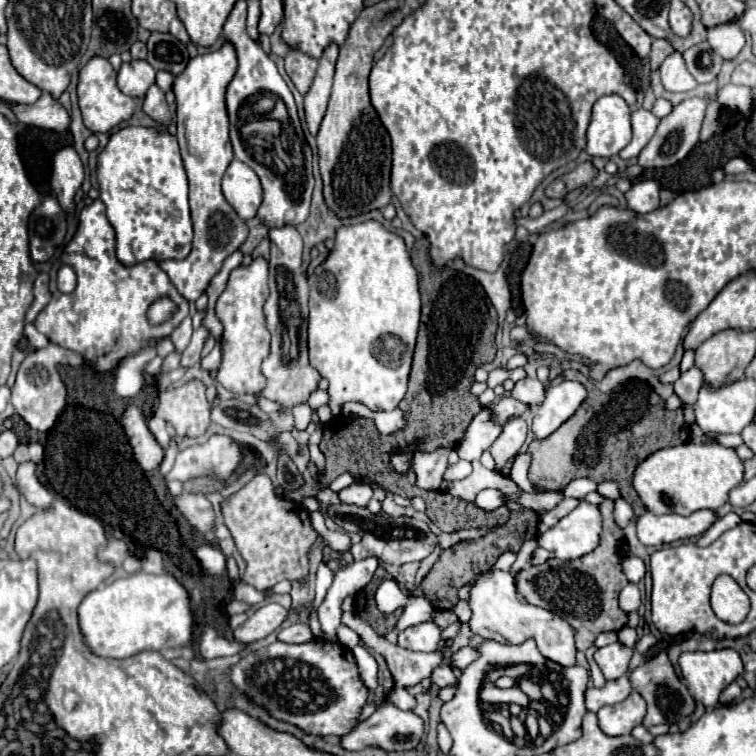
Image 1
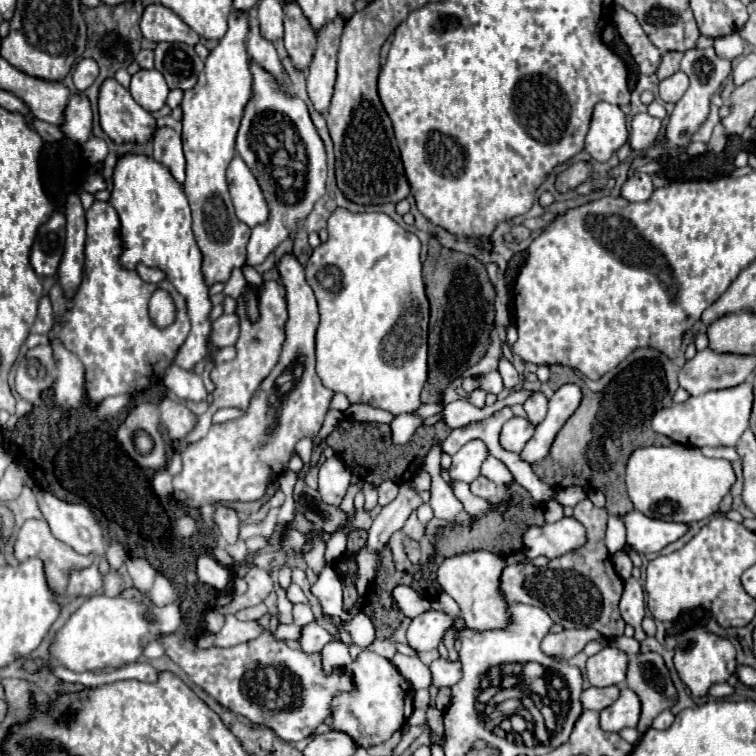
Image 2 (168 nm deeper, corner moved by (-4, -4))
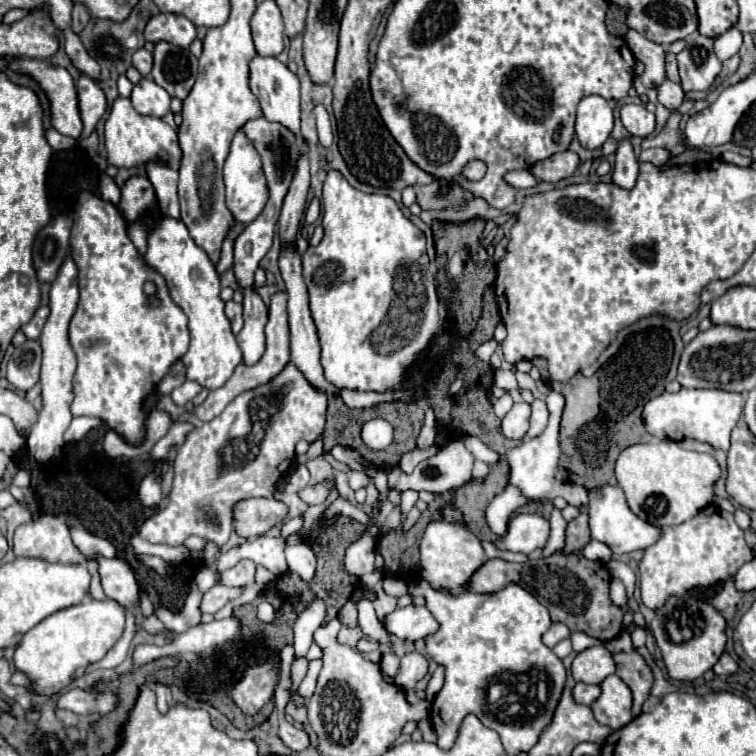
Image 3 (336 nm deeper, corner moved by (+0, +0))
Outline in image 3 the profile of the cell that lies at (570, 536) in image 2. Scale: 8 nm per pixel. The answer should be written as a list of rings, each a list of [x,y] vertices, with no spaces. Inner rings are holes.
[[[518,514],[510,518],[508,532],[494,540],[496,548],[510,550],[510,552],[524,552],[530,554],[536,548],[542,548],[548,540],[550,526],[548,520],[544,520],[538,514]]]

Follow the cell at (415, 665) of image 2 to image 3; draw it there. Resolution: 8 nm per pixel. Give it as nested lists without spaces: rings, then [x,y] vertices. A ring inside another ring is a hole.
[[[360,590],[354,592],[354,598],[358,600],[358,626],[362,628],[362,632],[366,636],[370,636],[370,638],[378,638],[378,642],[386,642],[388,640],[388,632],[384,630],[384,626],[376,618],[372,602],[362,598]]]

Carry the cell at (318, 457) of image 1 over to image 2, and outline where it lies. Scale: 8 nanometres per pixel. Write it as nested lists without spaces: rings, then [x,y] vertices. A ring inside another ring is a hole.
[[[338,456],[326,458],[320,464],[320,472],[318,472],[318,492],[322,494],[322,500],[326,504],[340,506],[351,478],[351,471],[344,466],[344,462]]]

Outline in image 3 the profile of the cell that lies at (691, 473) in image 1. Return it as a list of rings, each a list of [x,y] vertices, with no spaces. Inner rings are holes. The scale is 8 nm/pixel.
[[[674,442],[628,446],[616,460],[616,480],[626,494],[630,510],[654,526],[682,524],[712,504],[712,486],[718,478],[720,466],[712,454],[684,450]]]

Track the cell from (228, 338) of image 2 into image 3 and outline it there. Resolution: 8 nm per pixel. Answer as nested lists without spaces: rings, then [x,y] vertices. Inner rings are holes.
[[[228,300],[226,302],[226,316],[232,322],[232,332],[238,334],[242,330],[242,304]]]

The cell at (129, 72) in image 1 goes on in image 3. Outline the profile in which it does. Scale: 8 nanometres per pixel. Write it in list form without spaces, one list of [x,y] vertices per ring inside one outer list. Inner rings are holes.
[[[142,78],[140,84],[134,86],[130,96],[136,112],[142,116],[164,118],[170,112],[170,96],[164,88],[160,88],[152,78]]]

